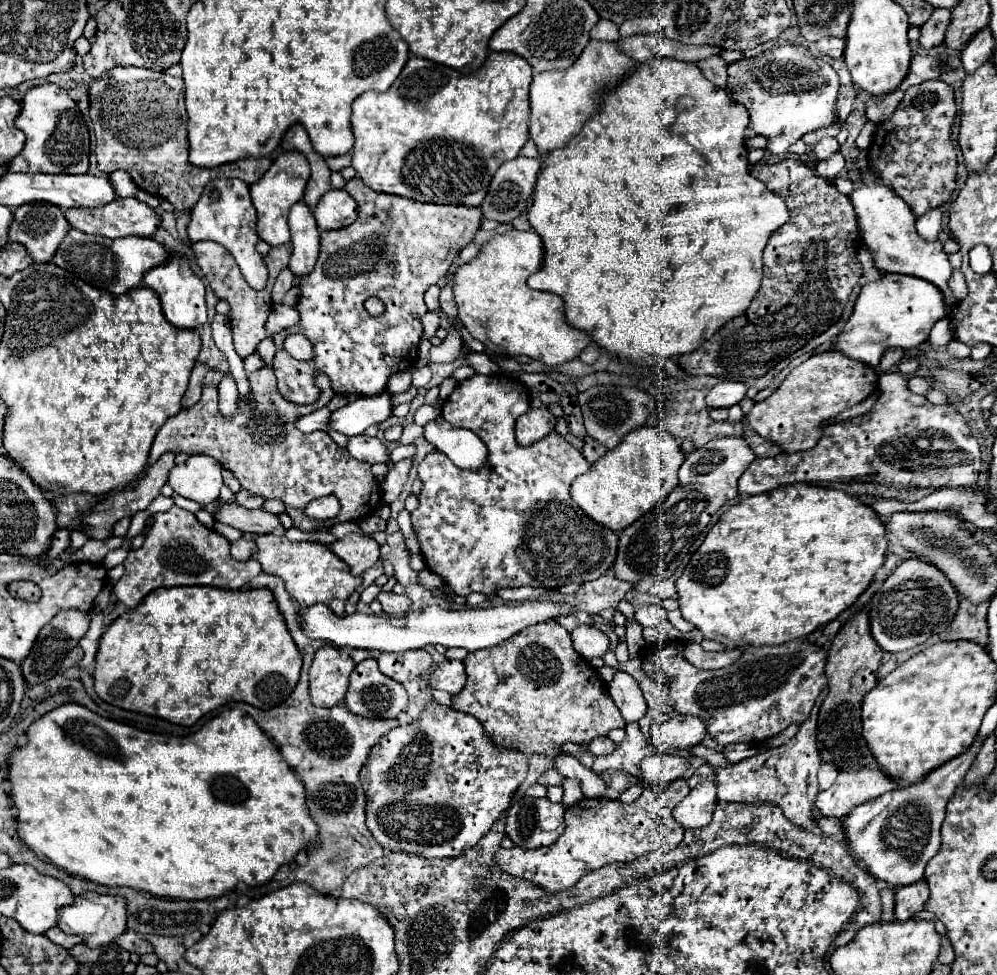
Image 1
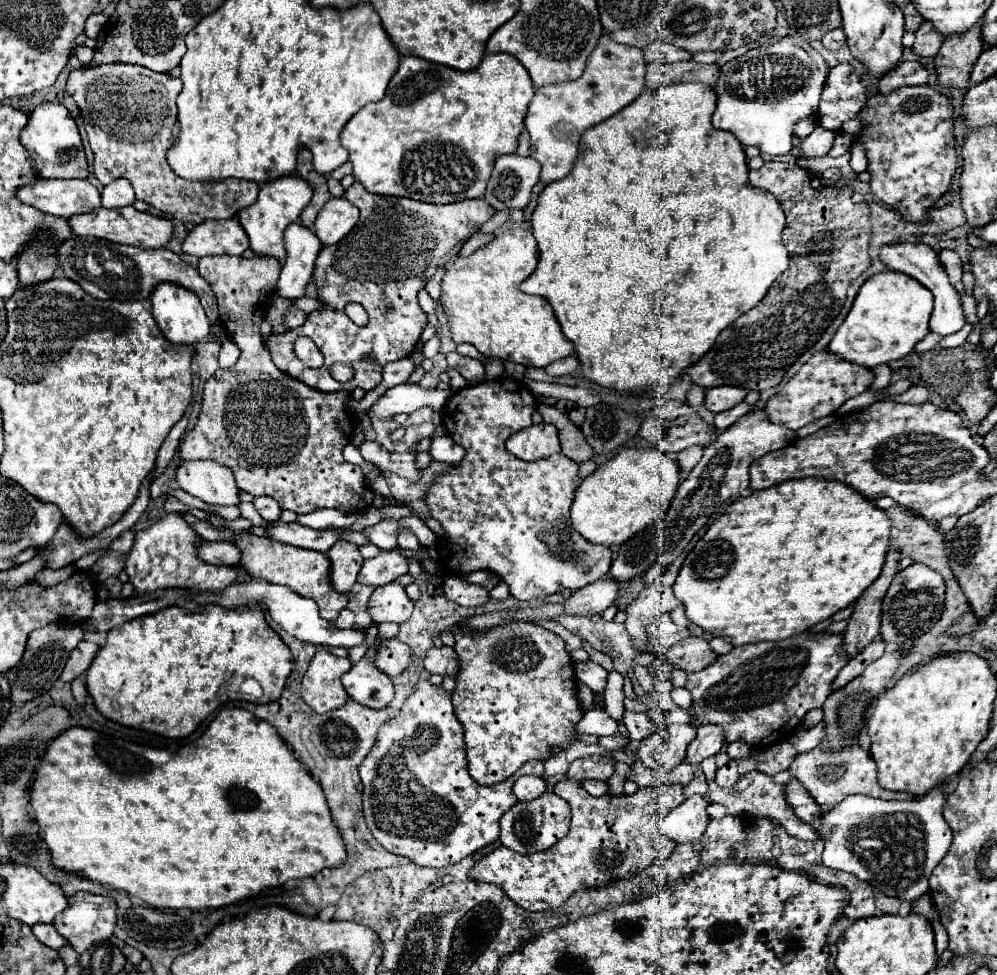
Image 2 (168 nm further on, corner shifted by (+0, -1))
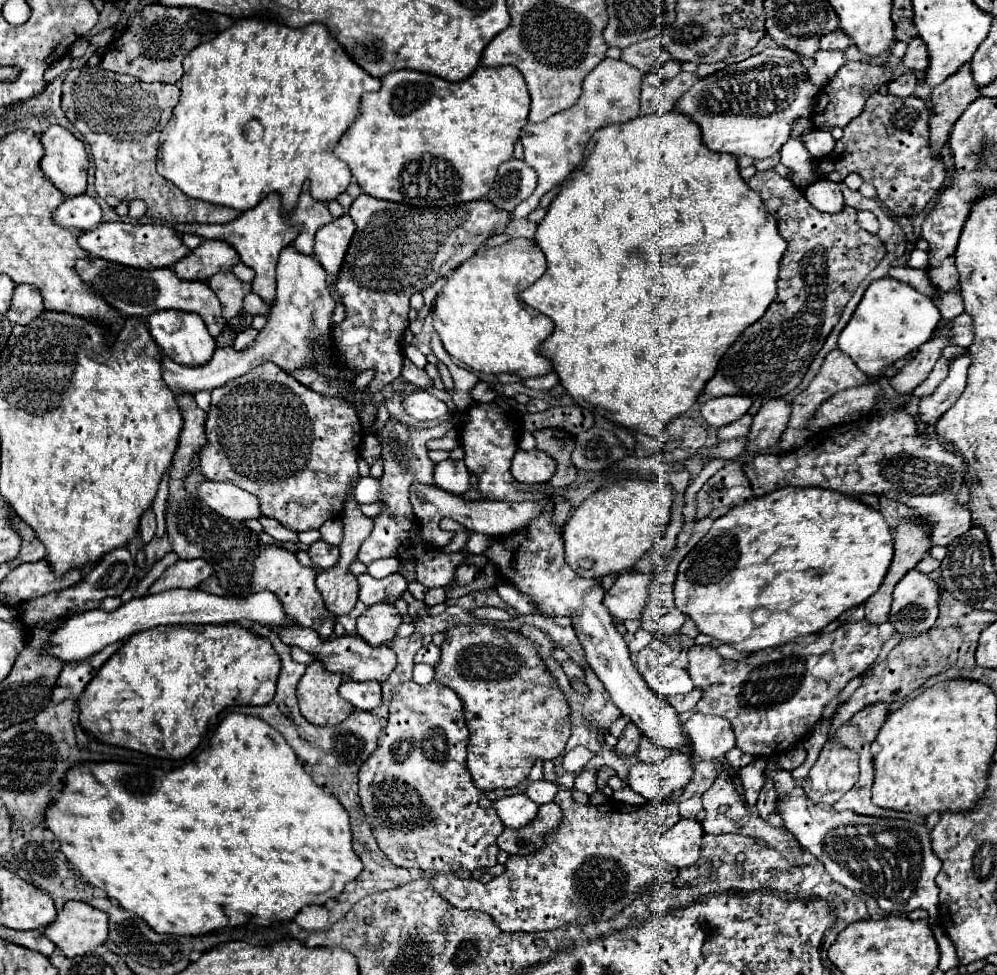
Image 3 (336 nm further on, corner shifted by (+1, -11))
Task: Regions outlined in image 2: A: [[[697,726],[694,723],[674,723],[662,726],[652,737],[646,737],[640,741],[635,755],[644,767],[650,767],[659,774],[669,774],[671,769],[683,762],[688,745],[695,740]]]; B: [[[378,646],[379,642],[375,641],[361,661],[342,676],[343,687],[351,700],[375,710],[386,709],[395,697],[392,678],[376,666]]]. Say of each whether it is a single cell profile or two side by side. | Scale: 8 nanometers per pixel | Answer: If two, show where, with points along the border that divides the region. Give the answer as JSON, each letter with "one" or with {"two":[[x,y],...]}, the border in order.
{"A":"one","B":"one"}

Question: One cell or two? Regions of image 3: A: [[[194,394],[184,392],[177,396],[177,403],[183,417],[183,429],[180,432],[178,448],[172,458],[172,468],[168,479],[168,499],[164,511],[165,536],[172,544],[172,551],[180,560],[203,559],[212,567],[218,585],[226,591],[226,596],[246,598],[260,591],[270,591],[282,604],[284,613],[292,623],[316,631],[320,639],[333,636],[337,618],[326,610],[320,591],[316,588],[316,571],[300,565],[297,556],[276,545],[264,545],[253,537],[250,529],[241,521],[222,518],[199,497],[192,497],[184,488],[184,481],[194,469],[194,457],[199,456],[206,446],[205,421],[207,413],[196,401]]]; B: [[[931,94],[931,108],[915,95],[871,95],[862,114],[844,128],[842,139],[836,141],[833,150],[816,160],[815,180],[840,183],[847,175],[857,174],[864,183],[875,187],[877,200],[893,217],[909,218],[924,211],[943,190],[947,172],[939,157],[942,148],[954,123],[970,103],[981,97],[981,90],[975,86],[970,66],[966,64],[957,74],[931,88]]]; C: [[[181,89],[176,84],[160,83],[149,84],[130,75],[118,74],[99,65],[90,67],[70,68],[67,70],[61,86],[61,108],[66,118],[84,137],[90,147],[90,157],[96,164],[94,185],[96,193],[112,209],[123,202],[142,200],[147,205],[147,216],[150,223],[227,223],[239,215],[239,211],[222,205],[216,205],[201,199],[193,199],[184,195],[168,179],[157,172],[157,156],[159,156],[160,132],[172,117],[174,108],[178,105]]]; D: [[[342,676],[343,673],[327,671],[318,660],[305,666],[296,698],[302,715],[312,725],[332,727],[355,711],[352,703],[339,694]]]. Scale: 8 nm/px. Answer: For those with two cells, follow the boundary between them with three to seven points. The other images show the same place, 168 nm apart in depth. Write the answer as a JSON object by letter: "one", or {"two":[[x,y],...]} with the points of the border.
{"A":"one","B":{"two":[[930,108],[928,147],[932,155],[938,156]]},"C":"one","D":"one"}

